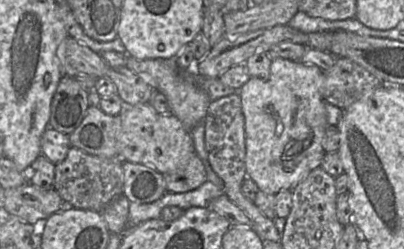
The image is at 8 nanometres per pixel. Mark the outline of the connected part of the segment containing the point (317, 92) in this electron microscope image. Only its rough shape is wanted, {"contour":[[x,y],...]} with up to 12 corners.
{"contour":[[278,57],[240,88],[245,174],[293,190],[326,153],[324,73]]}

